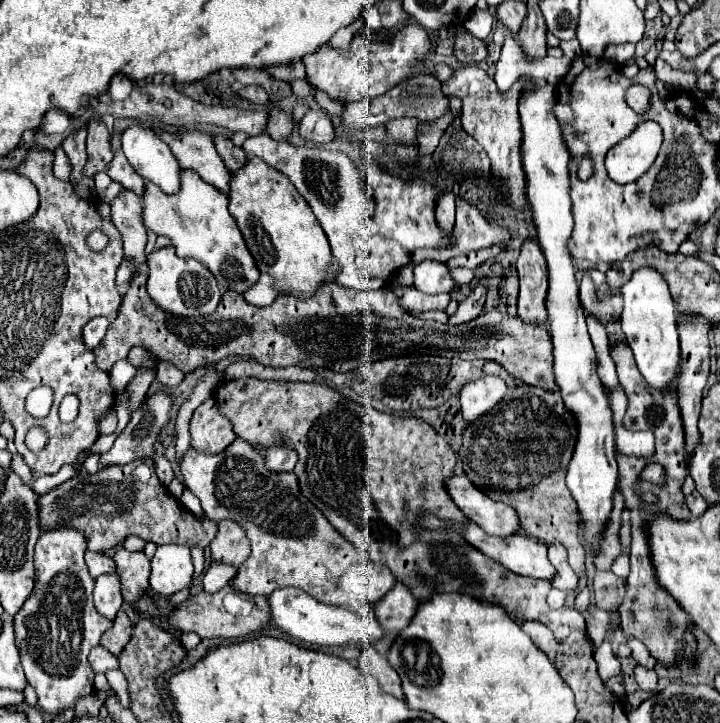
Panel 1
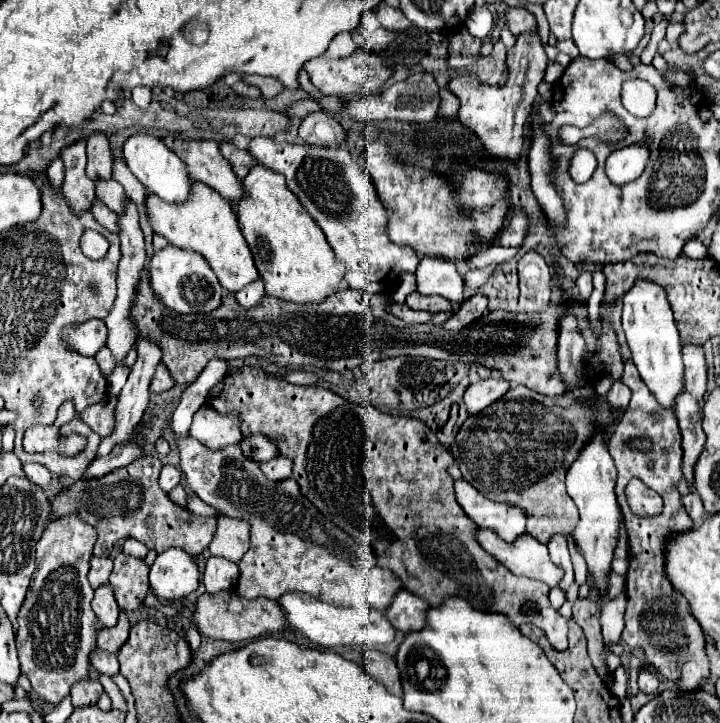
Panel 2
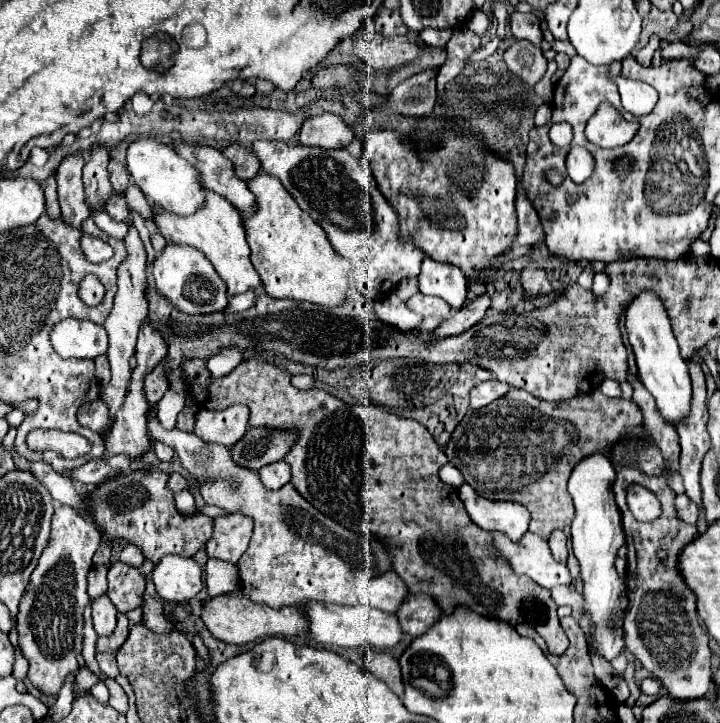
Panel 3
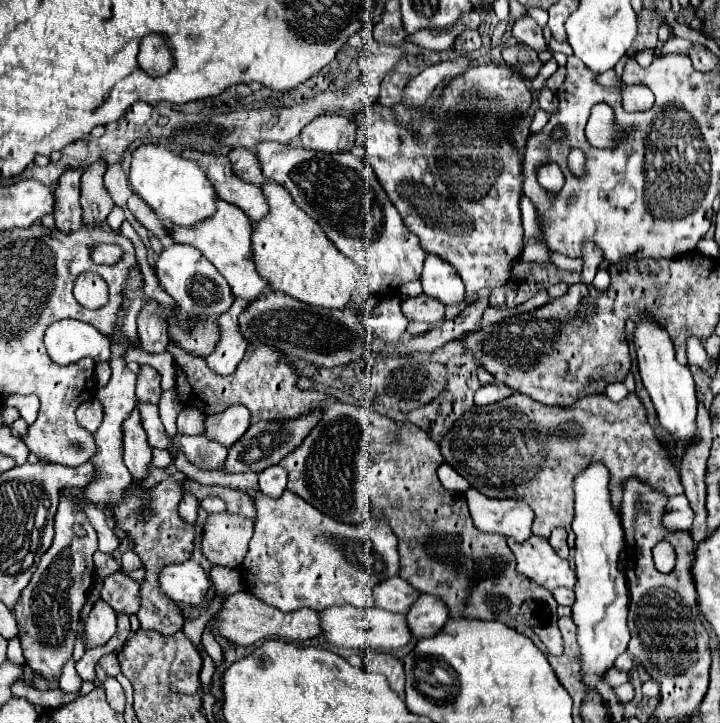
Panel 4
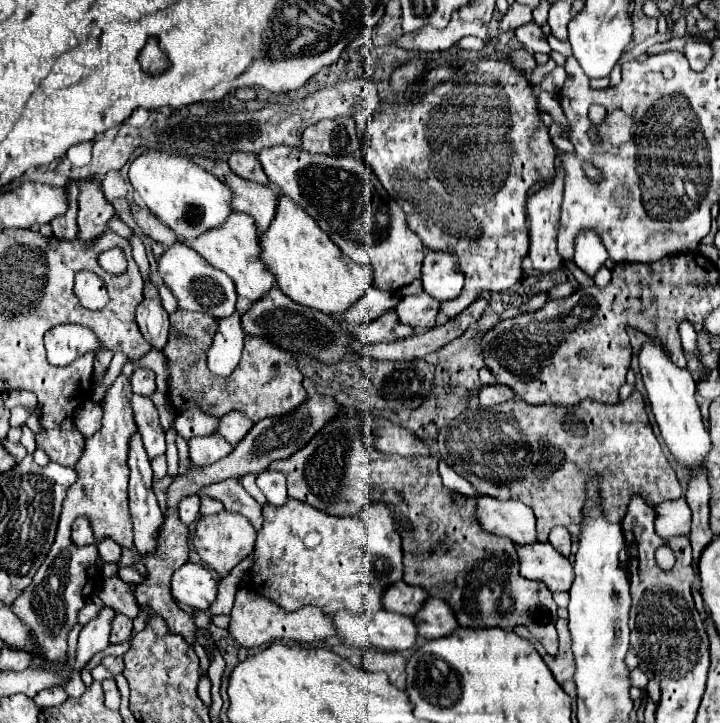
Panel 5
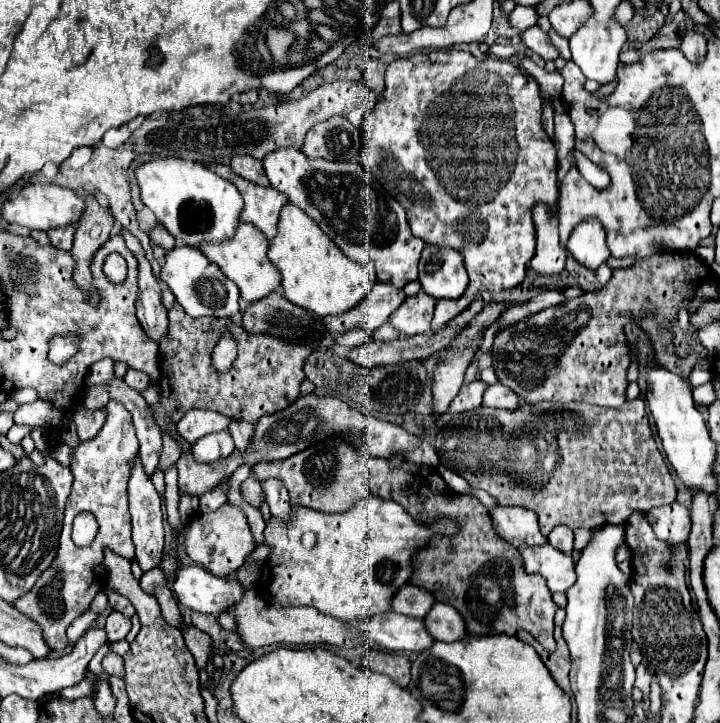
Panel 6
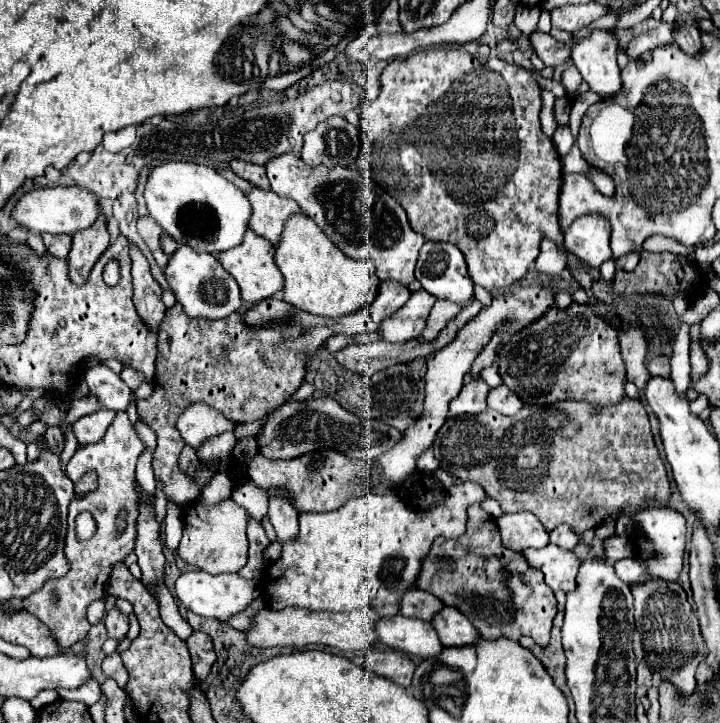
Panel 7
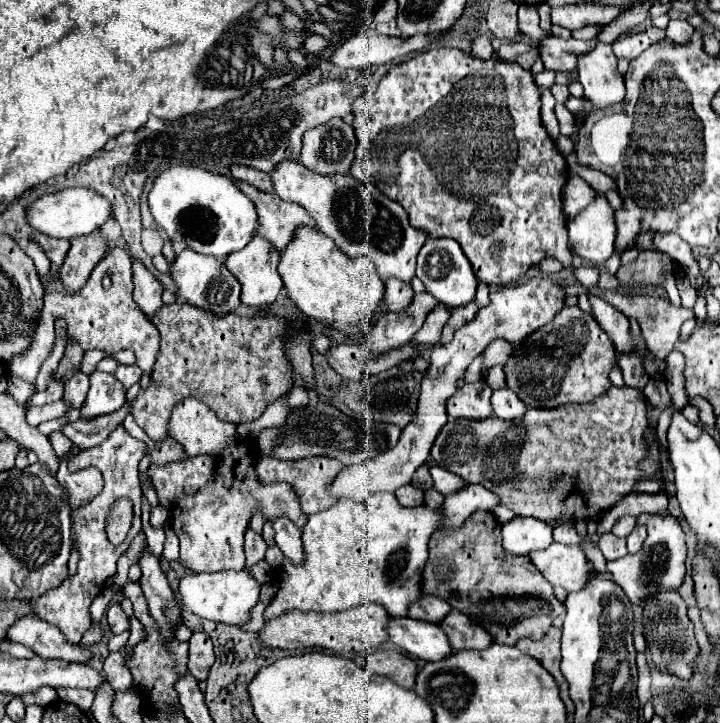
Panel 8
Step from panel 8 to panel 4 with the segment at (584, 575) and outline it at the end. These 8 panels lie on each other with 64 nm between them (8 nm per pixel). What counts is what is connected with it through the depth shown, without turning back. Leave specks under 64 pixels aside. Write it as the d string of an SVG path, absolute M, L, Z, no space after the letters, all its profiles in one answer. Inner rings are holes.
M532 534L524 542L514 542L512 538L506 538L506 544L516 556L516 570L536 584L548 590L554 590L558 586L576 586L576 574L570 570L568 560L558 558L546 538Z

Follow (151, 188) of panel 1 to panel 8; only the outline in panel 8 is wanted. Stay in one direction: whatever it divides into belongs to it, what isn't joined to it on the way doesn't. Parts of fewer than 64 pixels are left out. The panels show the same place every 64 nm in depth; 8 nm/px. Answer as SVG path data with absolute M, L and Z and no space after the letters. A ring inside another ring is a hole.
M254 236L246 244L246 248L242 248L238 252L232 252L226 258L226 262L224 262L226 268L242 284L242 304L260 308L260 306L270 306L270 304L276 302L276 296L282 290L282 278L280 278L280 274L276 270L278 258L280 258L280 252L276 248L272 248L272 244L268 244L268 240L264 240L260 236Z

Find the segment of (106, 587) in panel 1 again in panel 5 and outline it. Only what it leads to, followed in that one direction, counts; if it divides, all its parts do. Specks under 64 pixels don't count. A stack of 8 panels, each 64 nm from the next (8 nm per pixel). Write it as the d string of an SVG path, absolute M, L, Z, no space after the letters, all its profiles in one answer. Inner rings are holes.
M104 606L96 618L92 618L80 632L78 650L76 650L76 664L74 670L80 670L94 654L102 652L108 646L110 630L112 630L112 608Z

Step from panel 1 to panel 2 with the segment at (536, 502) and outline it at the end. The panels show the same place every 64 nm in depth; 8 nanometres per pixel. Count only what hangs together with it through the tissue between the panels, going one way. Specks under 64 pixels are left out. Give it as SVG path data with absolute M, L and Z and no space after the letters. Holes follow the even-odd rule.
M512 386L496 404L476 416L468 416L450 452L464 480L488 500L522 508L528 520L528 534L546 544L554 534L572 536L578 524L576 504L566 492L564 474L596 424L612 424L610 408L602 396L600 404L580 404L580 400L572 400L566 394L544 396L526 386ZM536 422L546 424L552 432L544 432L546 426L540 426L536 434Z

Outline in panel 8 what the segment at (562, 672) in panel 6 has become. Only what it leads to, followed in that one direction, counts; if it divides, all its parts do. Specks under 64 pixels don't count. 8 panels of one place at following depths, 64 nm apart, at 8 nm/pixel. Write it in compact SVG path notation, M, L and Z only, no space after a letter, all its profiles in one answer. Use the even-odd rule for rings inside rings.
M550 628L548 634L540 640L540 642L534 642L530 638L522 638L516 642L516 646L524 652L524 654L530 654L532 658L536 658L556 680L558 688L560 688L560 696L562 700L566 702L566 706L572 706L572 700L570 700L570 694L568 694L568 684L560 672L560 630L558 628Z

